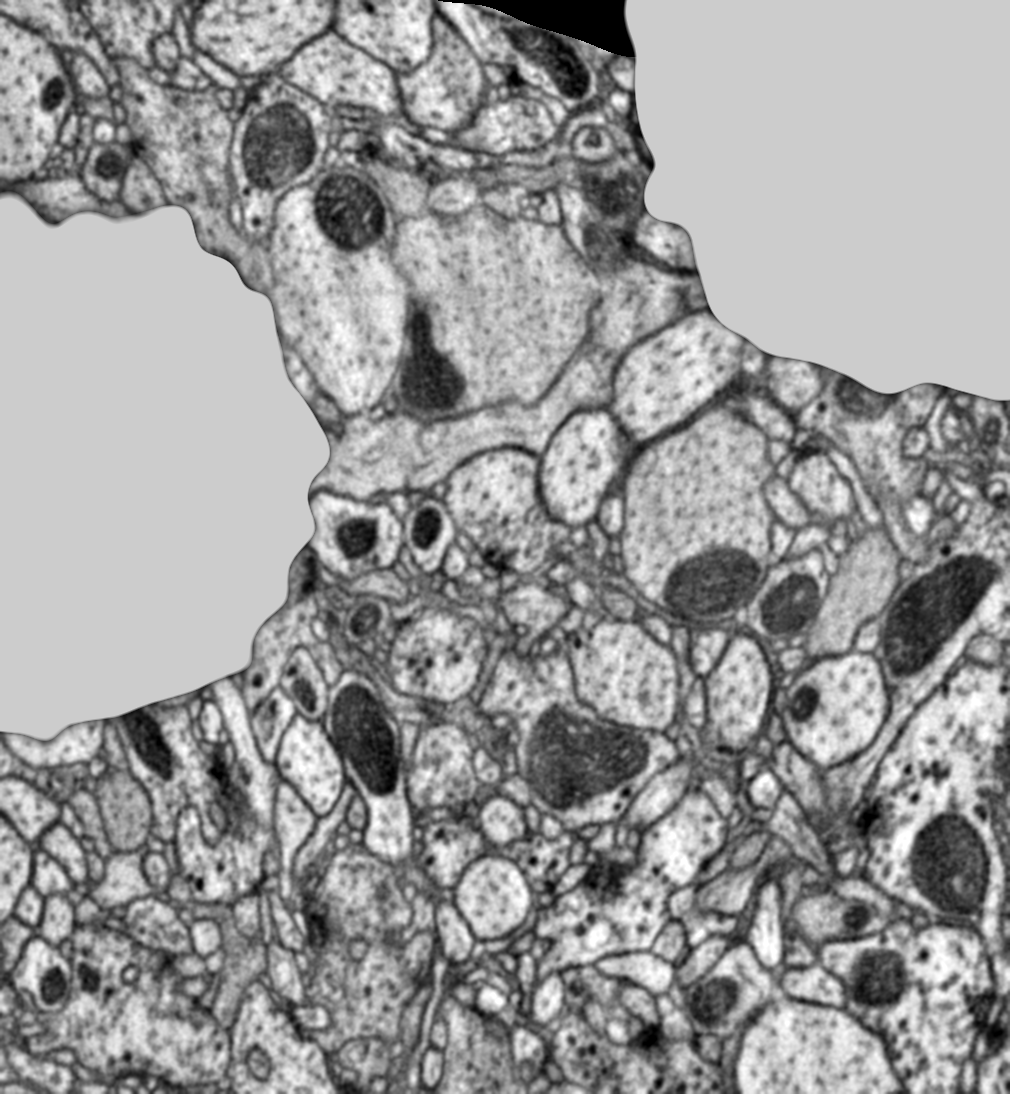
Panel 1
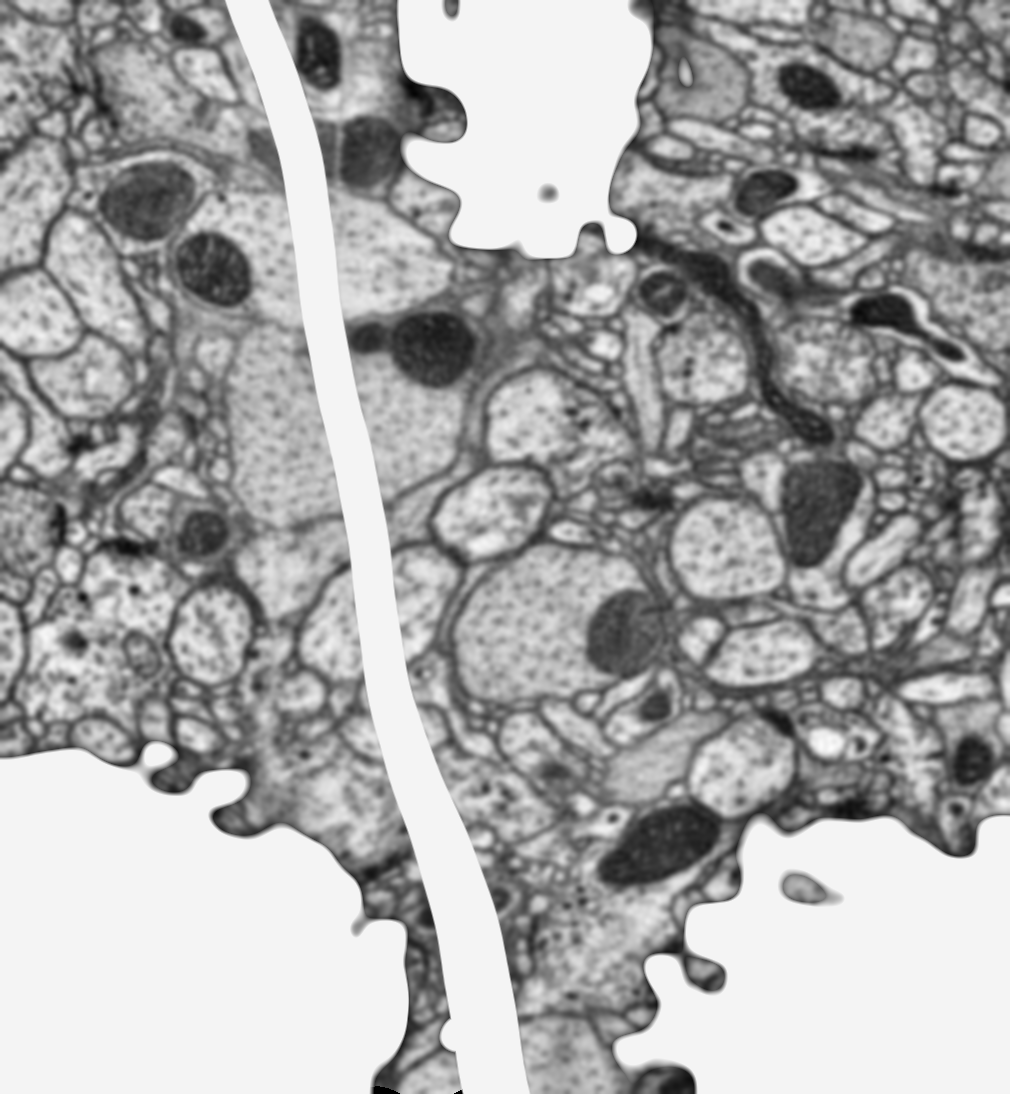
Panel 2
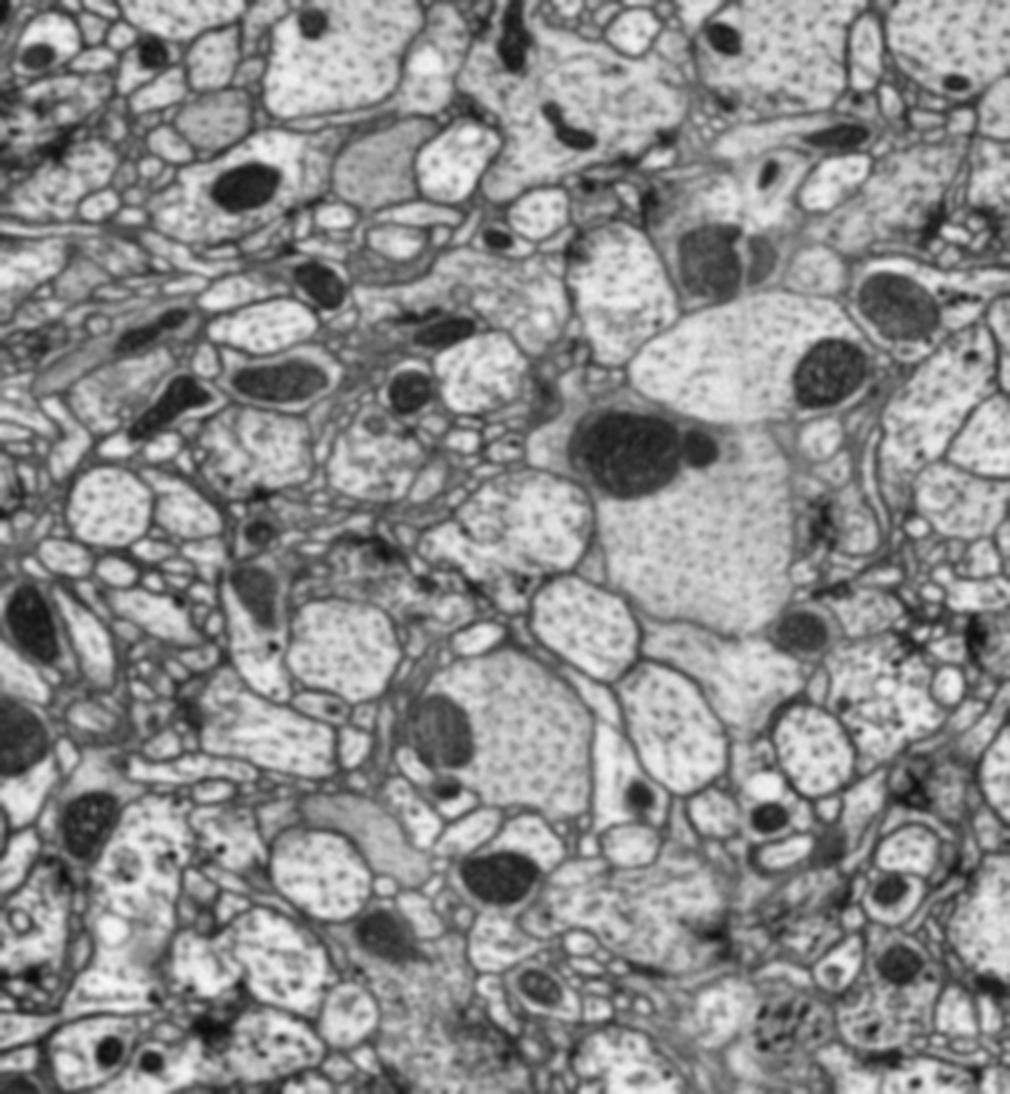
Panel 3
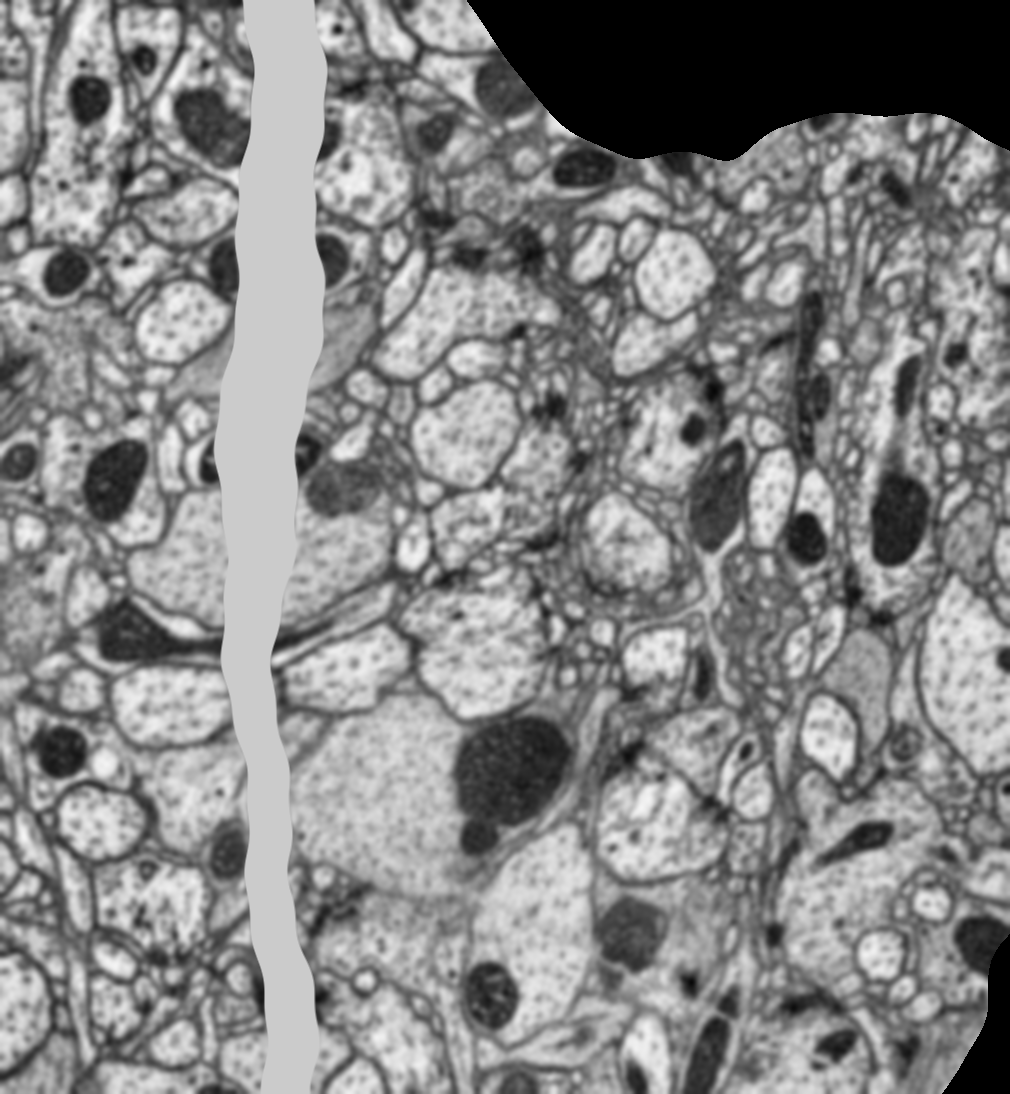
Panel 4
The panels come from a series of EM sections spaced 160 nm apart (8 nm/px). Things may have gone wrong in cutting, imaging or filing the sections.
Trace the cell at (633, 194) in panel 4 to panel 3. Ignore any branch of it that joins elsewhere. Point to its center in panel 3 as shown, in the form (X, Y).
(92, 643)

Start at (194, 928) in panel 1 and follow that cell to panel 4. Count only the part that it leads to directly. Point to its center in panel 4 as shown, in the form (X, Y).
(940, 403)

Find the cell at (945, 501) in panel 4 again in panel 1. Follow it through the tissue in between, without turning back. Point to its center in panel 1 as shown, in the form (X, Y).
(125, 879)

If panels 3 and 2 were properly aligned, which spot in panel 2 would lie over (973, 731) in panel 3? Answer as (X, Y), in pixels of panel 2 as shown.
(39, 622)

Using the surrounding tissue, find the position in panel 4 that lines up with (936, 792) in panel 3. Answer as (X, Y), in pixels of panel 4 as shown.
(32, 914)

